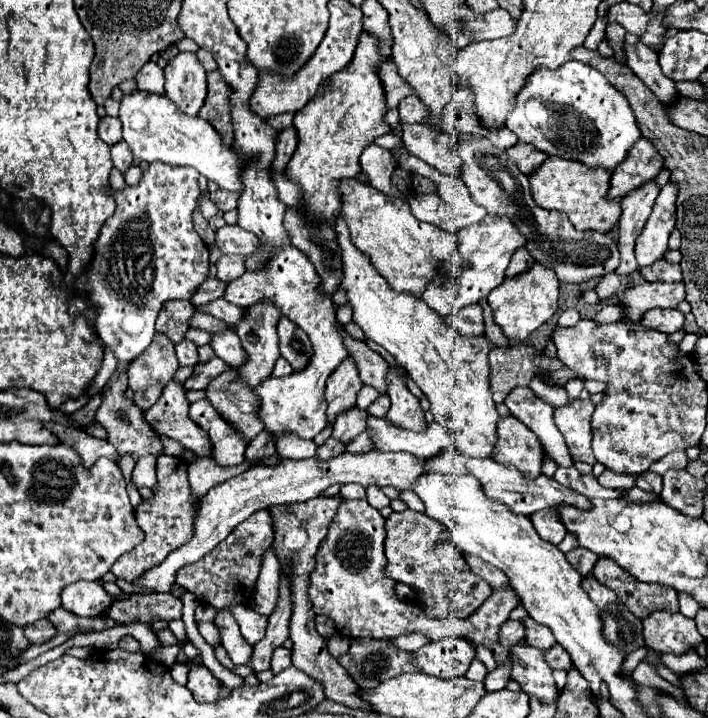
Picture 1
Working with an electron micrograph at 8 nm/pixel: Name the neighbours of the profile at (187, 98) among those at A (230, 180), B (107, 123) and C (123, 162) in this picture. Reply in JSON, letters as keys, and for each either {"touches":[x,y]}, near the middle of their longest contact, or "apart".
{"A":{"touches":[179,107]},"B":"apart","C":"apart"}

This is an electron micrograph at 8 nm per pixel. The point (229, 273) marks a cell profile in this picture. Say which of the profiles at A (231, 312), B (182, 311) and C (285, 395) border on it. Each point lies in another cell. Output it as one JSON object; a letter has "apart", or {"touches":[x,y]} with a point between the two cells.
{"A":"apart","B":"apart","C":{"touches":[237,277]}}

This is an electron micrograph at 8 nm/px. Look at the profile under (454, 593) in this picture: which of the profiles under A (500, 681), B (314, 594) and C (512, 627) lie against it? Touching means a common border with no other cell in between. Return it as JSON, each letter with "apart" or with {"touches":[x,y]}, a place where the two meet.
{"A":"apart","B":{"touches":[385,555]},"C":"apart"}

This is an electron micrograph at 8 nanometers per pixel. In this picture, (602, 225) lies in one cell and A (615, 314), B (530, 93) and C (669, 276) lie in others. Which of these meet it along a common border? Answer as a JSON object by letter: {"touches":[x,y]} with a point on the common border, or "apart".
{"A":"apart","B":{"touches":[580,162]},"C":"apart"}

